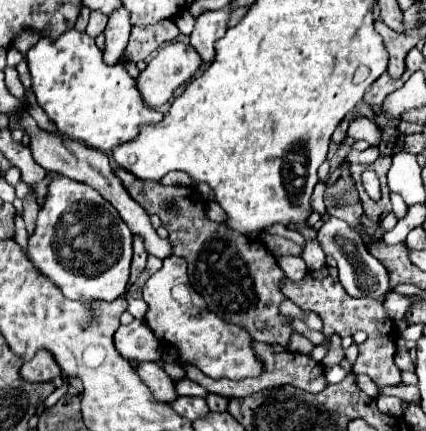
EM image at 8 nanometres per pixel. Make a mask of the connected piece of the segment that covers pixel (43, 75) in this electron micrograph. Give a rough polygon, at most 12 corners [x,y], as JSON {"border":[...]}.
{"border":[[75,29],[27,53],[57,133],[109,153],[157,125],[135,79]]}

